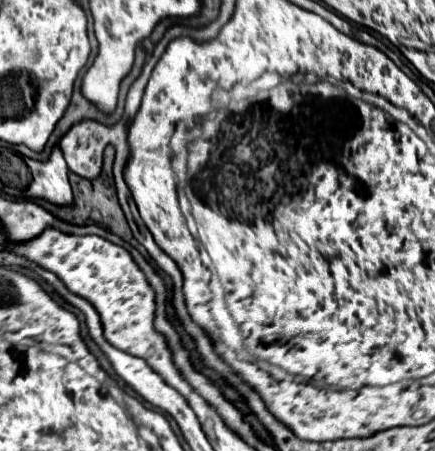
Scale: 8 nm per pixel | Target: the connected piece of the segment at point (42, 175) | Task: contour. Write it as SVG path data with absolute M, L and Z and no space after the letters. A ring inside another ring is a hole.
M55 147L53 149L55 155L51 155L45 163L27 159L27 165L31 169L31 183L25 191L25 199L51 199L55 201L55 205L65 207L73 203L73 193L71 193L71 185L69 185L69 173L65 159L61 155L61 149ZM35 185L35 187L31 187Z

